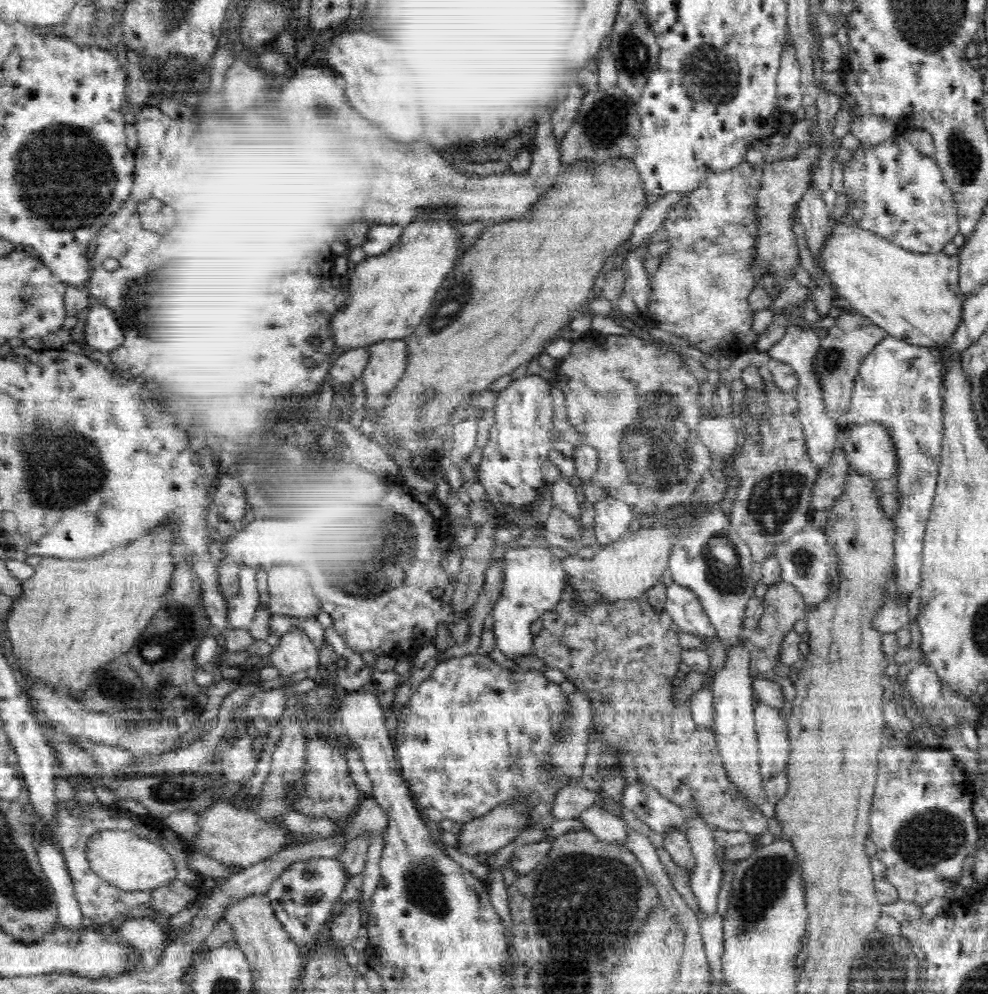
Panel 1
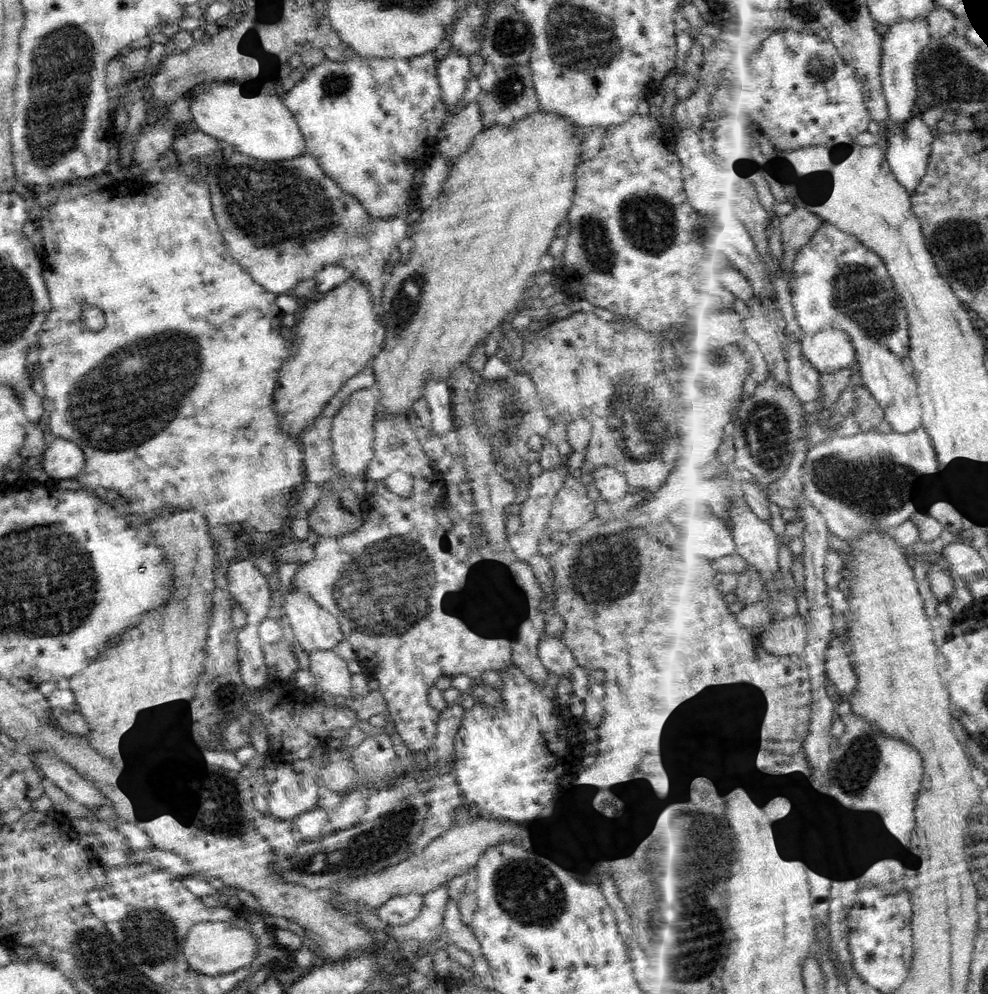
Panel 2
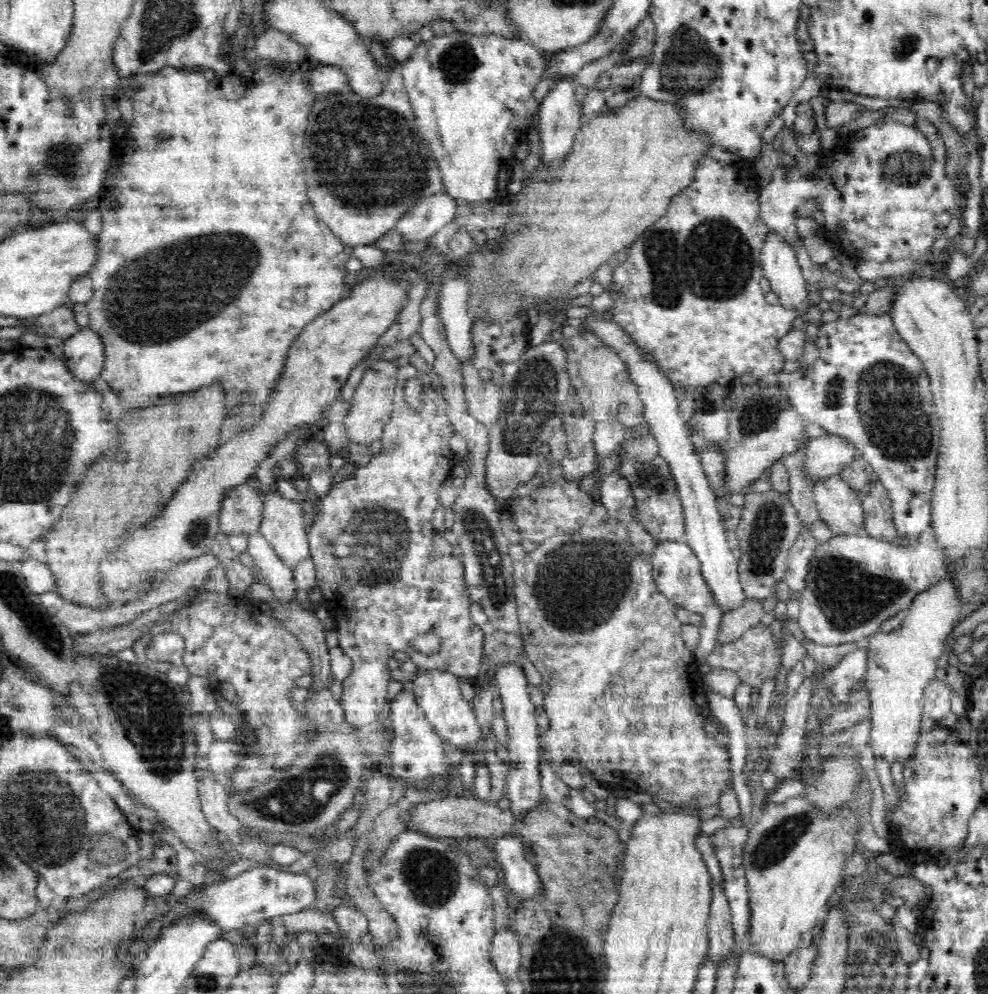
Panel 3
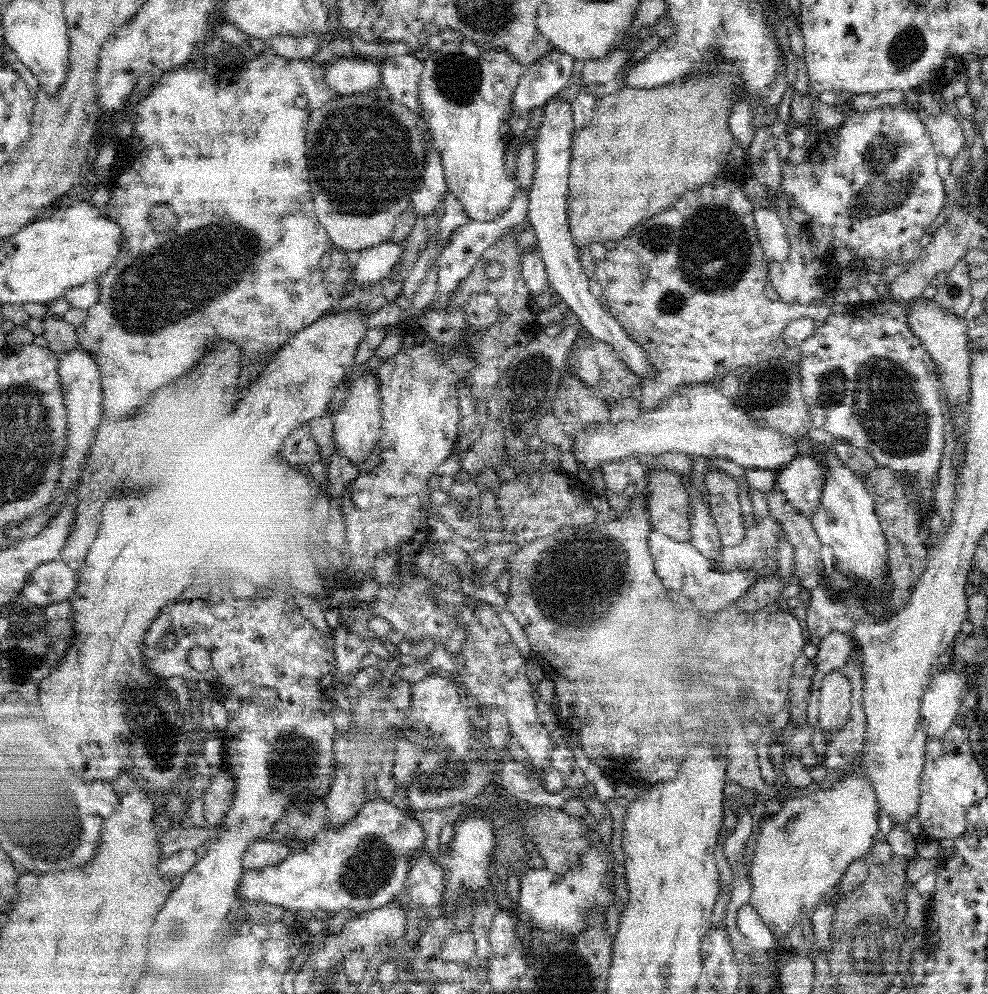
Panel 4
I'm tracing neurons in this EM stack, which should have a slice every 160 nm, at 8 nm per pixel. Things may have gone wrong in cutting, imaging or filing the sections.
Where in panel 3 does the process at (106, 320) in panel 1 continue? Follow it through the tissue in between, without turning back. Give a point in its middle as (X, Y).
(84, 353)

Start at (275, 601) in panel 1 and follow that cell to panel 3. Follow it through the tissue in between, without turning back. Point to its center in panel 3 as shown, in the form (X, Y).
(284, 526)

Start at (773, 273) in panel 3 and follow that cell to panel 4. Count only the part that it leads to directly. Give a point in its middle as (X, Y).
(771, 232)

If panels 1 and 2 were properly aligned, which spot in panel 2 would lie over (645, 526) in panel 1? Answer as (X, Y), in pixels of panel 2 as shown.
(647, 492)

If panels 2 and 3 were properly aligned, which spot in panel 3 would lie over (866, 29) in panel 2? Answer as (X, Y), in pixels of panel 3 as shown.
(974, 151)

